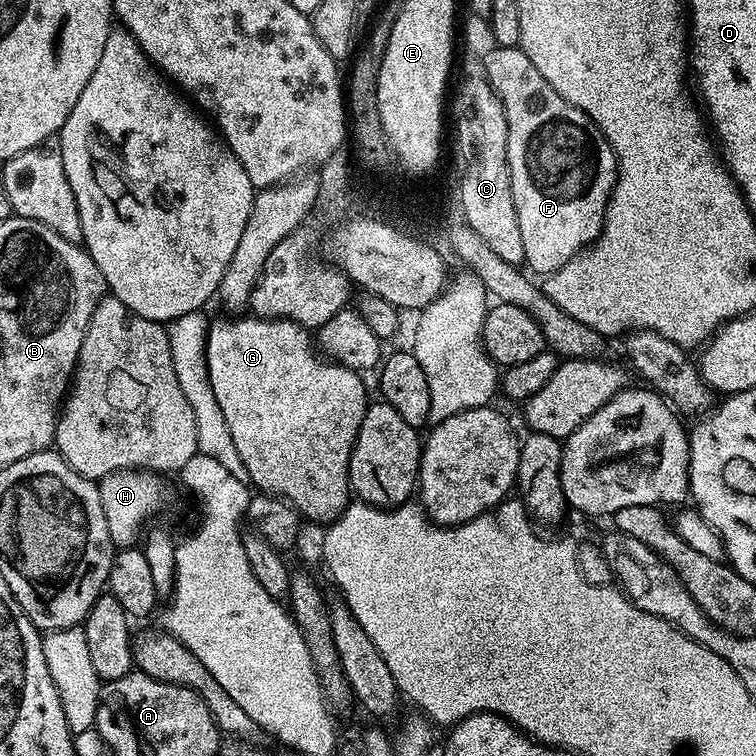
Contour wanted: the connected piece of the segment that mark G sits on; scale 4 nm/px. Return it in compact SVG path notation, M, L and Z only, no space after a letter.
M251 314L241 315L239 318L224 318L228 320L213 319L208 326L208 341L206 342L206 366L208 367L208 387L211 399L216 400L220 407L220 416L228 427L228 436L236 447L236 456L240 459L242 467L248 471L247 479L253 489L261 493L278 496L288 501L305 521L317 520L320 526L327 526L337 520L350 503L350 485L348 482L348 463L360 423L370 403L370 392L364 386L364 377L361 373L350 370L346 366L329 362L318 351L317 345L310 337L309 329L303 328L292 320L261 320Z

